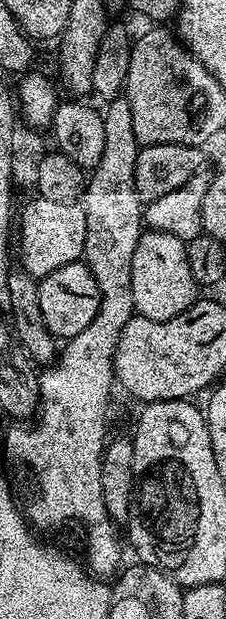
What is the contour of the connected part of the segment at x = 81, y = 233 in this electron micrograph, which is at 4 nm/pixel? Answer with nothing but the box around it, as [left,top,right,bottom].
[16,197,87,281]

